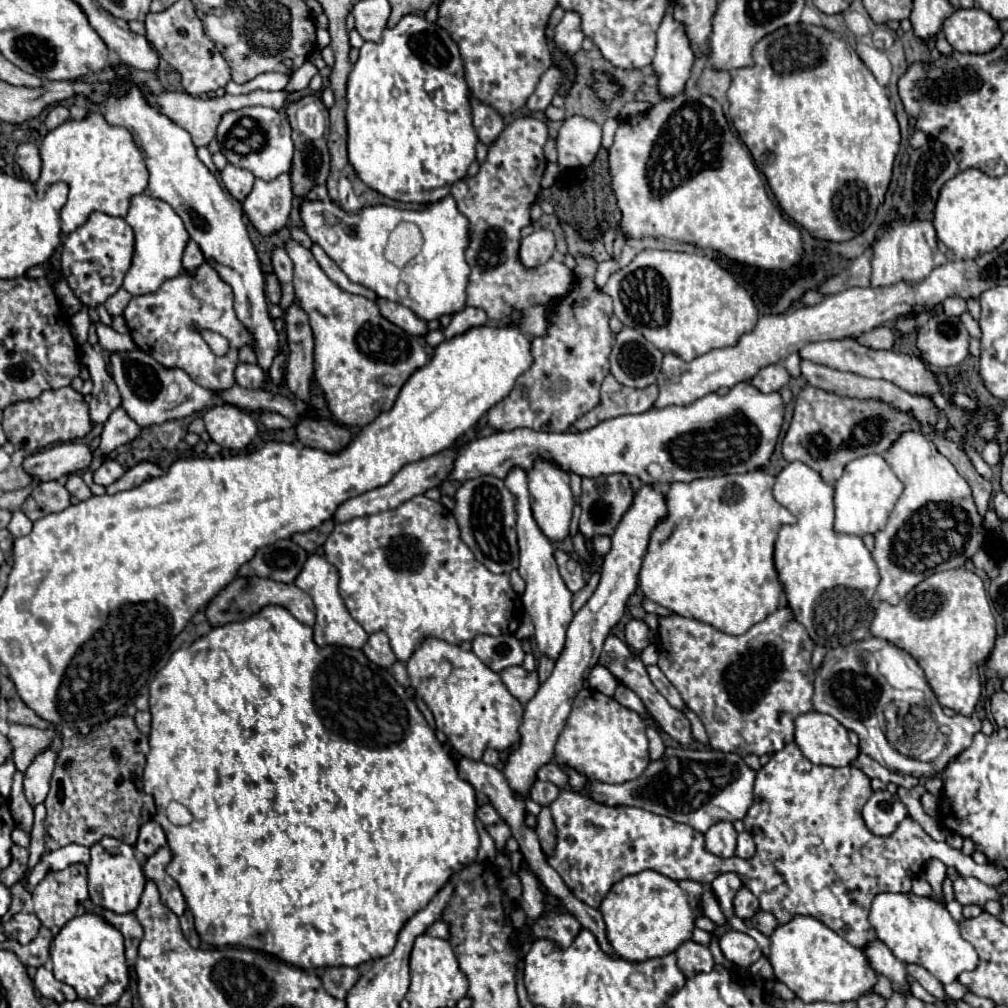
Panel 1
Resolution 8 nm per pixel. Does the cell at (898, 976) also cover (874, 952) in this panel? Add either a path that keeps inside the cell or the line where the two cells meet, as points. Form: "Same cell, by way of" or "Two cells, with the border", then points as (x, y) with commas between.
Same cell, by way of (884, 967)

